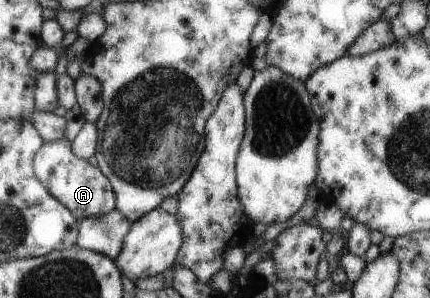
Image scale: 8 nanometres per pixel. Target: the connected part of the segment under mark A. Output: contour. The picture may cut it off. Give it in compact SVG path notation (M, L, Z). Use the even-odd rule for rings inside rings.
M64 134L57 140L43 141L32 161L34 177L46 188L48 195L62 204L74 219L101 216L115 209L115 197L110 182L98 168L72 153L71 142Z

